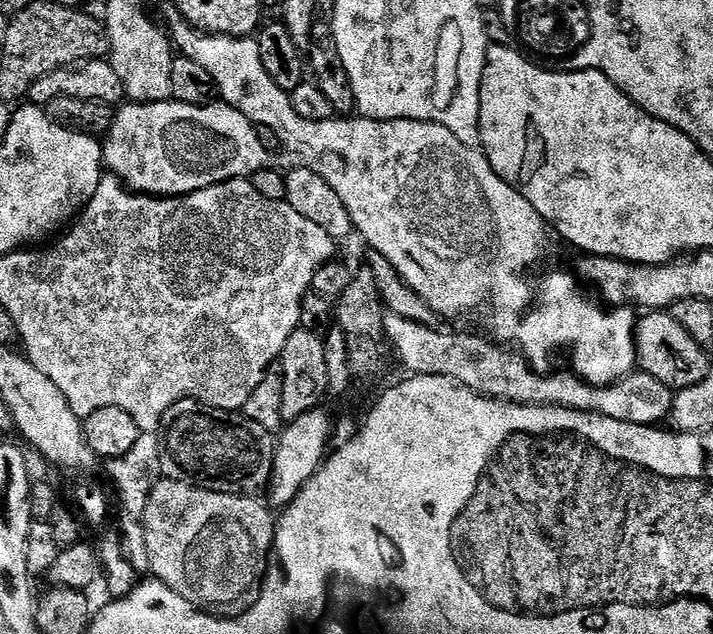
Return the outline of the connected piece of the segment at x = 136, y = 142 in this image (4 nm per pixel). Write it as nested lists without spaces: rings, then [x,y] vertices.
[[[169,98],[153,104],[128,102],[125,105],[125,108],[115,109],[107,125],[108,141],[103,141],[102,144],[102,164],[133,194],[157,198],[189,196],[191,192],[215,184],[225,184],[227,180],[255,177],[255,172],[262,171],[272,160],[271,154],[260,141],[261,133],[256,125],[246,119],[238,109],[231,108],[226,103],[207,102],[190,105]]]

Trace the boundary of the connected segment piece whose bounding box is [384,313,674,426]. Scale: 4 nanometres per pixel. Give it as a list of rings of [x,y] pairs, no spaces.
[[[387,313],[384,317],[384,331],[388,342],[396,347],[400,364],[405,373],[418,376],[447,376],[454,383],[491,400],[509,400],[512,404],[530,406],[550,406],[569,408],[579,412],[593,412],[618,422],[657,425],[660,419],[669,415],[673,389],[668,388],[658,378],[639,370],[633,371],[614,384],[587,384],[571,371],[556,372],[553,376],[543,376],[517,354],[511,347],[501,346],[491,339],[482,340],[478,336],[467,336],[464,332],[435,332],[436,328],[413,323],[398,315]]]

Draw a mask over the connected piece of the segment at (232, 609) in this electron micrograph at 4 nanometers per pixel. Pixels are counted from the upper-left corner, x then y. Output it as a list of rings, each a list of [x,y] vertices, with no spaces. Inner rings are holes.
[[[157,479],[151,485],[148,492],[148,501],[142,513],[142,529],[144,531],[144,547],[148,555],[148,572],[157,580],[161,580],[177,596],[190,602],[200,612],[209,612],[211,616],[222,616],[225,614],[239,614],[244,612],[256,601],[258,589],[266,575],[266,569],[270,563],[270,553],[274,548],[274,516],[271,516],[262,505],[259,499],[250,496],[231,496],[221,492],[211,492],[205,488],[198,488],[187,479],[180,480],[160,480]]]

